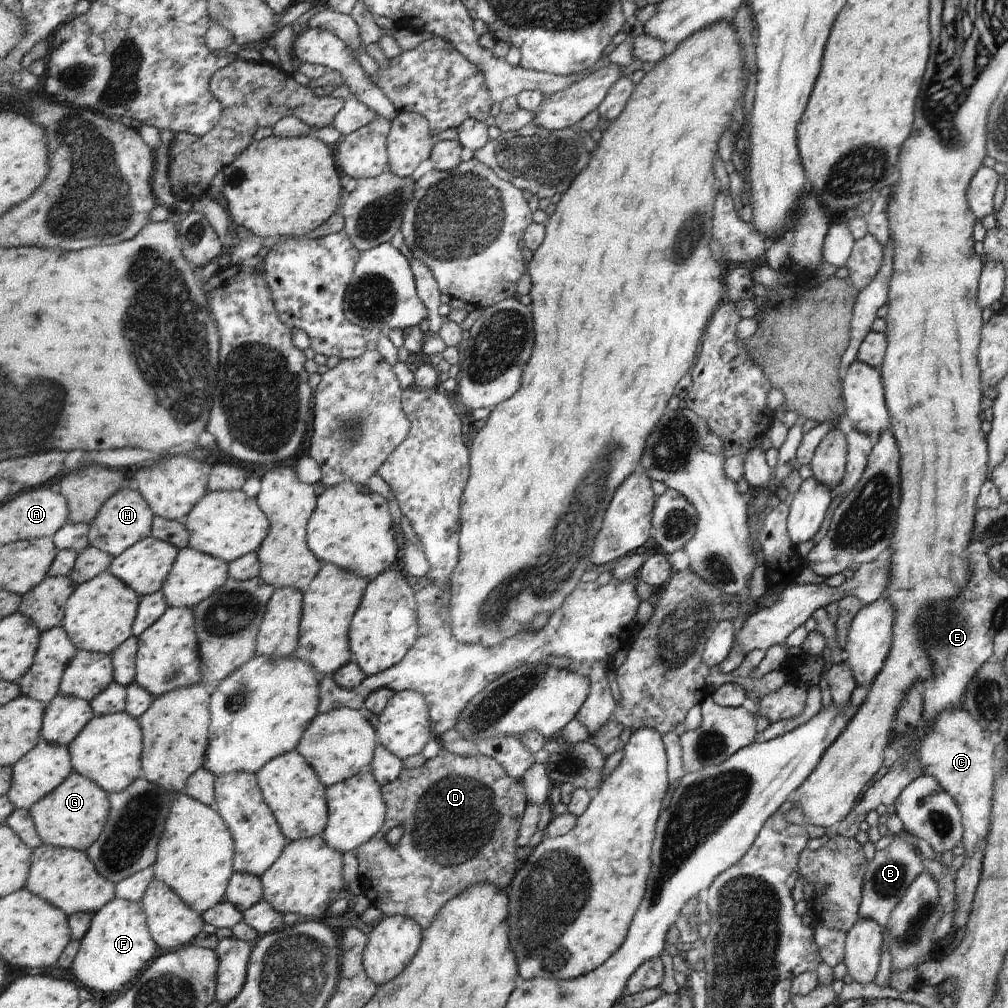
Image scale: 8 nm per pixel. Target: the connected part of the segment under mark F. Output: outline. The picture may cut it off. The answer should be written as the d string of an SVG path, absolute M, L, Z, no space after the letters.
M118 897L95 914L89 933L81 945L72 972L83 988L103 993L117 992L137 978L149 968L159 950L149 931L148 916L143 906Z

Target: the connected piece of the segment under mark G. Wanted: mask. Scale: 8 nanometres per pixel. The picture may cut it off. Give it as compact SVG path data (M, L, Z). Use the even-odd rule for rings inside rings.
M74 771L61 786L29 811L44 844L87 852L104 833L111 812L109 798L107 791Z

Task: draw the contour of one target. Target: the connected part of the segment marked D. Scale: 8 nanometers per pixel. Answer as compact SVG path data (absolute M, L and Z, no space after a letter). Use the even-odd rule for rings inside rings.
M444 749L440 753L440 756L426 761L419 768L412 770L404 769L396 782L383 785L382 790L384 792L384 800L388 804L388 817L380 833L370 842L355 849L355 855L359 863L358 880L360 882L360 889L371 902L371 905L382 911L383 916L413 918L425 930L433 925L436 917L447 905L447 902L464 894L467 890L473 889L473 886L492 883L495 887L500 887L501 891L505 891L512 885L512 881L516 878L517 874L517 864L515 864L517 862L517 850L515 849L517 848L517 838L519 838L519 828L521 828L521 822L523 822L523 816L525 816L525 808L527 808L529 802L522 780L513 779L496 759L484 756L483 754L479 754L477 757L463 757ZM395 826L403 829L403 836L396 845L387 842L387 832L391 828L395 828Z

